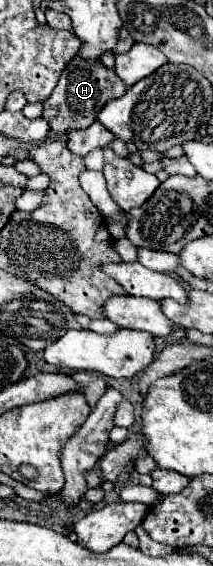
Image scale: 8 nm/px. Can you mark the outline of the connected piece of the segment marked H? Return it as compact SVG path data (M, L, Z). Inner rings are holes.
M71 60L67 68L63 70L53 94L43 102L43 118L49 122L51 130L57 134L63 134L67 130L75 128L87 128L97 120L99 110L111 100L125 94L125 84L119 80L119 76L113 70L107 70L103 64L87 64L85 60Z

